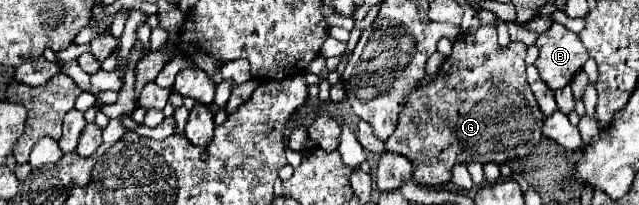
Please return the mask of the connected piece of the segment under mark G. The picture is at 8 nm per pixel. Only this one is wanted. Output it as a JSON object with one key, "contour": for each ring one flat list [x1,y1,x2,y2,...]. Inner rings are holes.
{"contour":[[484,24,474,34,460,34,454,44,450,56,444,58,438,78,434,78,428,86,414,90,414,94,406,96,406,104,398,118,396,132,386,140,386,152,406,156,414,166,414,180,428,188,436,188,446,184,452,176,452,166,456,162,496,162,504,164,514,158,522,158,530,154,530,150,542,138,544,114,540,112,534,94,526,82,526,44,512,42,508,48,498,46,496,42,496,26]]}

